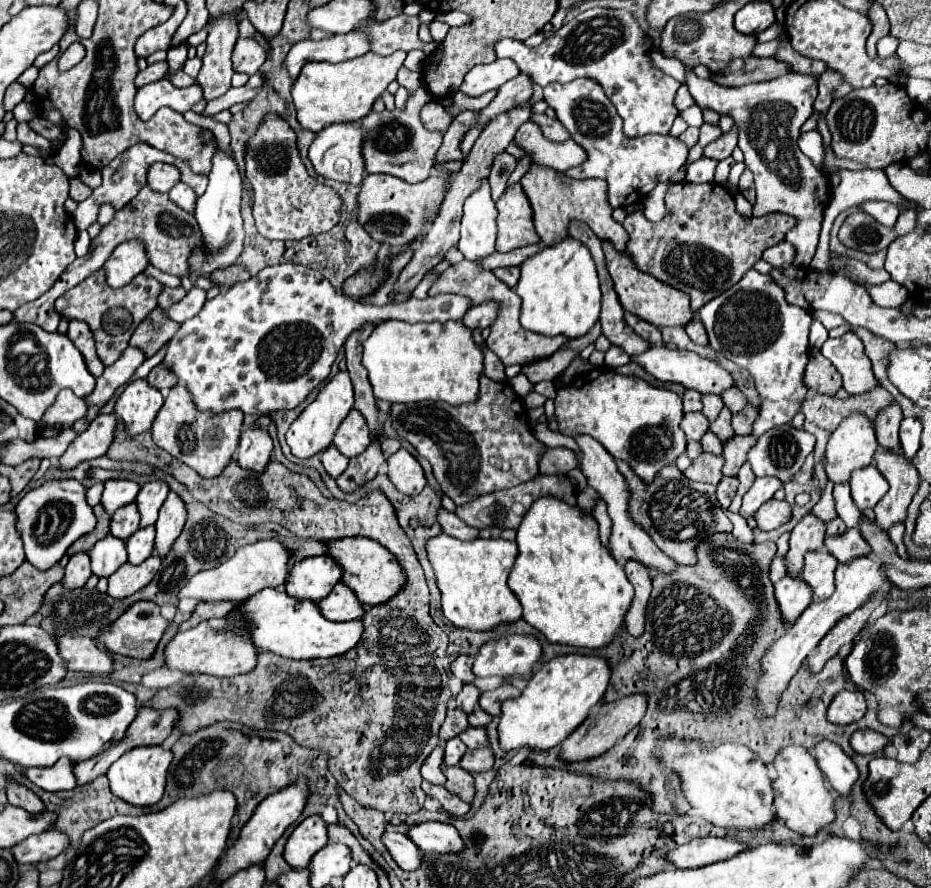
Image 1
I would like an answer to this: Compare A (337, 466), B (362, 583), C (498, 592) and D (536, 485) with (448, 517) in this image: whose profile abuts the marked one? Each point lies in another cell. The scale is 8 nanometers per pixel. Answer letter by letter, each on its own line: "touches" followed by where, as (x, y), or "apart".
A: apart
B: apart
C: touches (458, 537)
D: touches (464, 521)

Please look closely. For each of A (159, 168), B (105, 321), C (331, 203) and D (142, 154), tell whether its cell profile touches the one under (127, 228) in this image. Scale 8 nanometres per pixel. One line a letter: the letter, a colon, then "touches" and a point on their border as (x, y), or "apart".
A: touches (154, 190)
B: touches (70, 289)
C: apart
D: touches (132, 198)

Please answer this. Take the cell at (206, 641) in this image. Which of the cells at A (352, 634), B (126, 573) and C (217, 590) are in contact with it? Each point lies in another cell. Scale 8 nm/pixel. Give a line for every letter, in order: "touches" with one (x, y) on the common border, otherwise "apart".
A: touches (240, 631)
B: apart
C: apart

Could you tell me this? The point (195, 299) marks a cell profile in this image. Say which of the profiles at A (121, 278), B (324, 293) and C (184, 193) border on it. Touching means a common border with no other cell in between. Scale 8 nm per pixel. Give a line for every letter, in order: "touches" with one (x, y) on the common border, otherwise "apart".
A: apart
B: touches (196, 314)
C: apart

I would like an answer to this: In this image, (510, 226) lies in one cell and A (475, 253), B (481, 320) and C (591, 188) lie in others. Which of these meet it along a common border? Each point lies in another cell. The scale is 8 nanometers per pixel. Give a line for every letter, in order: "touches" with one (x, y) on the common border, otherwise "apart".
A: touches (495, 224)
B: apart
C: touches (532, 212)

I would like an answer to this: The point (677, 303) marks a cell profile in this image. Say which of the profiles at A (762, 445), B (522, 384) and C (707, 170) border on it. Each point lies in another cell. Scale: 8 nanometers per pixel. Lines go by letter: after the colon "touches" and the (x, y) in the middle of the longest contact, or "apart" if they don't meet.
A: apart
B: apart
C: apart

